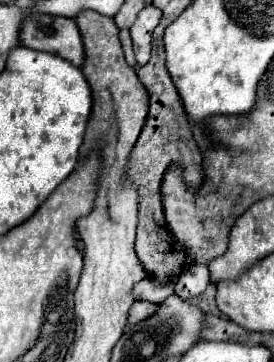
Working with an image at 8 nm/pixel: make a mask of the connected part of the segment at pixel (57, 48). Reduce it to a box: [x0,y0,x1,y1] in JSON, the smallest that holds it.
[22,16,84,68]

